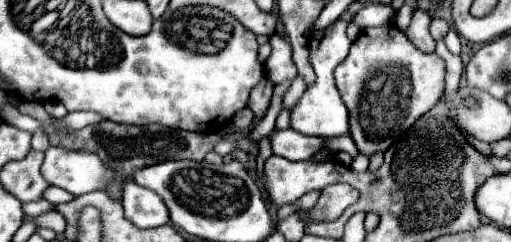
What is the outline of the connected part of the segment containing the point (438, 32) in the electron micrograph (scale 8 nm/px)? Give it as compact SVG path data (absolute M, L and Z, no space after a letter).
M433 19L433 23L431 23L431 35L433 35L435 41L443 41L447 31L449 31L449 25L443 19Z

